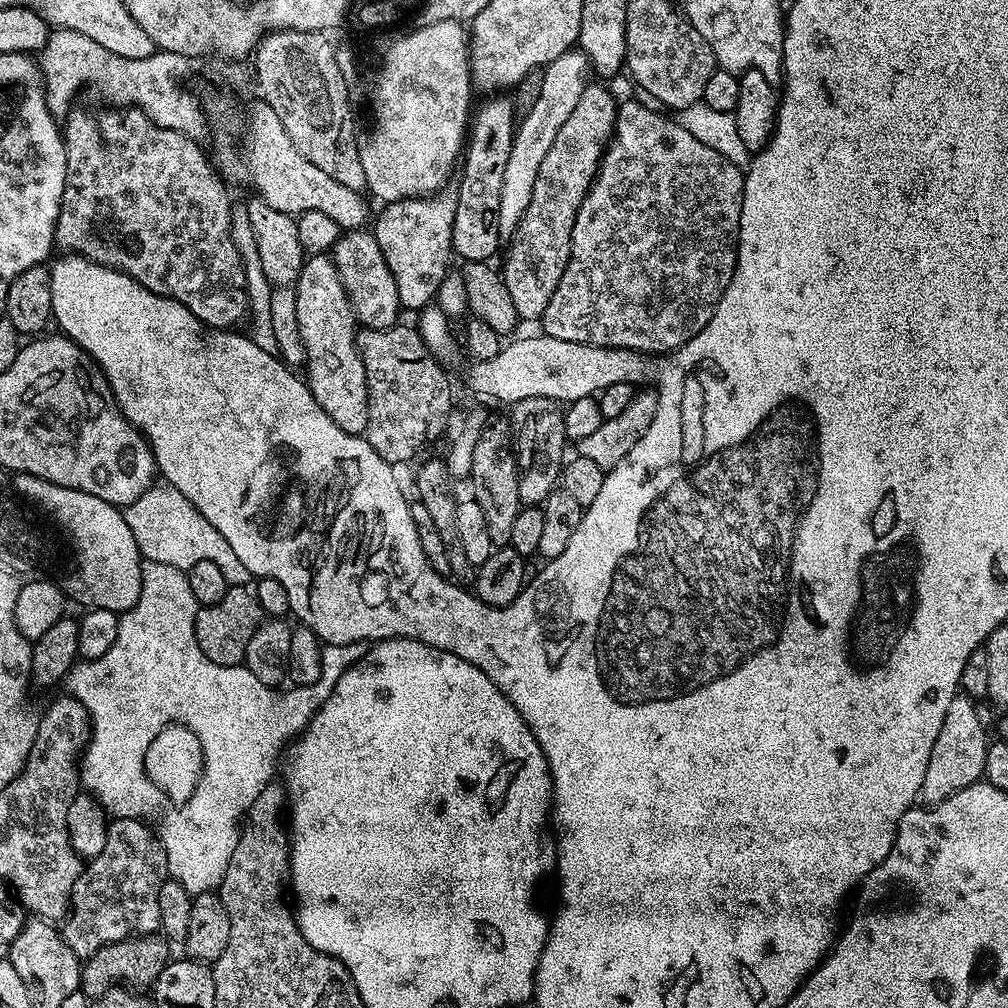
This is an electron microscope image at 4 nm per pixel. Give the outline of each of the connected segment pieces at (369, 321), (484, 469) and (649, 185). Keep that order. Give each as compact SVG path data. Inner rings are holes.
M345 231L331 248L330 255L338 270L338 276L342 278L342 286L350 298L350 306L357 321L365 328L393 327L402 315L398 286L382 254L382 246L378 246L375 231Z
M507 419L485 423L480 429L480 441L476 443L476 457L472 463L471 499L476 500L486 514L486 525L493 545L508 546L511 542L510 530L522 507L518 494L518 466L516 449L512 442L510 424Z
M636 98L619 101L616 109L616 130L608 141L608 147L604 149L600 170L592 180L587 196L575 216L574 230L571 231L571 254L566 270L563 271L558 288L554 290L554 295L540 319L545 335L598 348L634 349L638 354L667 354L701 332L713 316L721 294L733 277L736 265L737 238L740 236L740 215L744 201L744 172L734 161L718 154L718 150L710 150L706 142L698 142L698 138L694 138L690 130L680 125L679 119L672 117L671 120L663 114L668 115L656 108L647 108Z

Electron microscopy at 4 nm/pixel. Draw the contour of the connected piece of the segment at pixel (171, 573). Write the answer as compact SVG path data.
M147 562L142 570L138 602L134 602L130 610L119 613L118 638L114 638L114 646L110 646L102 658L80 660L68 671L67 691L86 706L92 722L88 747L82 753L80 782L105 813L113 812L113 817L131 816L148 821L148 808L140 808L140 776L136 776L136 772L140 772L144 744L156 736L156 728L160 728L164 720L176 716L176 720L184 720L184 724L192 724L192 728L204 728L200 736L226 736L226 696L242 696L242 684L255 681L245 666L222 666L202 654L196 637L197 607L185 569Z

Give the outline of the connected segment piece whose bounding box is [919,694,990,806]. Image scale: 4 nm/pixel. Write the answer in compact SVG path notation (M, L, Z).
M964 694L956 695L946 709L946 719L942 722L942 730L938 730L934 750L930 750L930 762L926 762L926 778L922 778L919 799L928 806L940 804L959 788L981 783L989 743L990 736L984 733L984 724L971 698Z

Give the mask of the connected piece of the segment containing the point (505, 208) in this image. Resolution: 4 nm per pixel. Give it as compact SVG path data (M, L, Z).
M579 50L567 52L547 64L542 75L544 77L540 80L536 101L517 123L516 137L510 146L510 158L506 161L506 170L502 177L502 199L498 201L498 234L502 238L511 238L518 230L518 222L522 222L526 206L530 206L530 198L534 198L534 181L538 179L542 161L546 159L550 146L554 146L558 130L562 130L566 118L570 118L570 113L574 111L574 106L578 106L582 90L590 83L588 57Z

